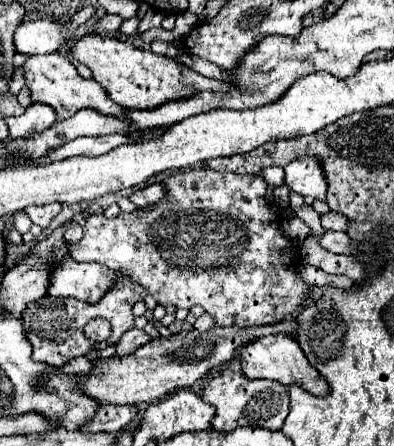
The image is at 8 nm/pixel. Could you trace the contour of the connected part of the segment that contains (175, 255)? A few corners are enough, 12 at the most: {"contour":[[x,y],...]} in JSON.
{"contour":[[165,176],[153,206],[89,216],[77,262],[215,326],[307,304],[267,182]]}

